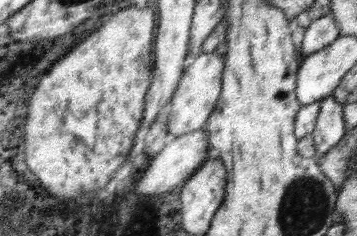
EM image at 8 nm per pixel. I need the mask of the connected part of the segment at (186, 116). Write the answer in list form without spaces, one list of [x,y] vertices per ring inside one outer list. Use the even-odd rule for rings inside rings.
[[[216,52],[201,53],[195,61],[188,64],[171,99],[171,111],[167,116],[168,132],[173,138],[191,134],[192,131],[201,130],[207,125],[220,99],[220,94],[223,93],[223,79],[224,55]]]

